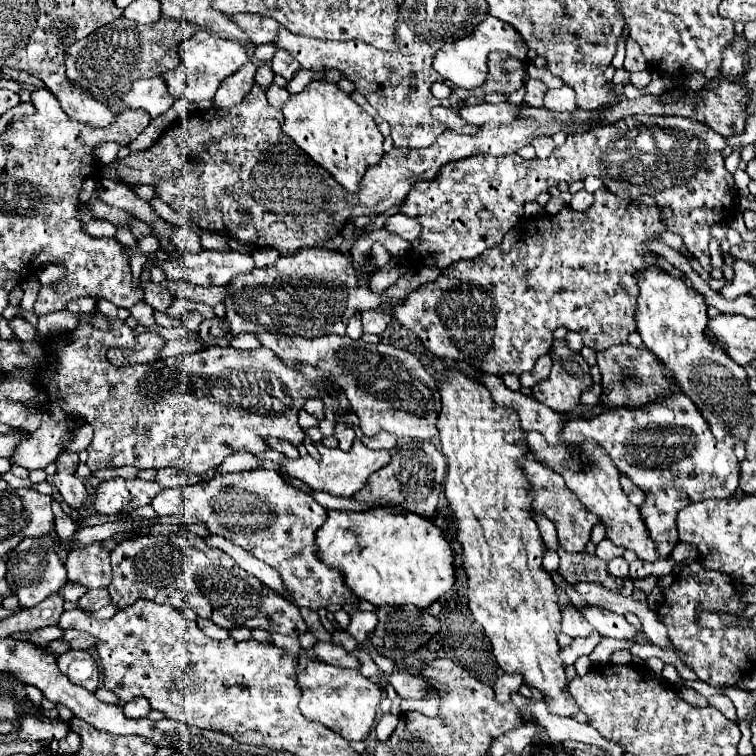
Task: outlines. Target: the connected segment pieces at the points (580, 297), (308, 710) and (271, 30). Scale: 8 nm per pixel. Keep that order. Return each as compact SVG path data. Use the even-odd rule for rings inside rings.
M600 189L594 193L594 199L600 201L594 201L586 213L576 213L566 207L558 215L530 219L526 225L518 225L520 241L508 255L492 247L474 259L456 261L456 265L444 269L436 281L410 293L404 301L406 305L394 309L394 317L406 329L414 331L434 355L466 363L478 373L498 377L504 373L520 375L530 371L538 357L548 353L552 333L562 325L580 333L584 345L594 351L626 343L628 335L636 331L634 307L638 289L634 275L648 267L644 263L644 241L656 239L666 225L660 221L660 211L650 197L646 197L642 205L632 205L632 201L616 201L612 193Z
M302 649L298 661L298 683L302 687L300 713L310 721L320 723L334 733L340 733L346 741L364 741L370 729L376 725L380 687L366 679L358 669L334 667L318 659L310 661Z
M232 15L230 17L254 45L272 43L272 37L276 37L276 29L280 27L270 17L256 17L256 15Z

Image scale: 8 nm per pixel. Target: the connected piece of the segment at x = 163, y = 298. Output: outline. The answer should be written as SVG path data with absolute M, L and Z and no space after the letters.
M144 281L142 289L144 289L144 301L148 305L152 305L152 309L156 309L156 311L166 311L174 301L174 295L168 289L164 289L162 285L156 285L152 281Z

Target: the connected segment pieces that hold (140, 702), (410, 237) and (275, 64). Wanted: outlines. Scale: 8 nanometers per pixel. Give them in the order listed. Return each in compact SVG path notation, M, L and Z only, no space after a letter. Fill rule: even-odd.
M136 697L124 705L124 715L132 717L132 719L142 719L142 717L148 717L150 709L152 707L150 707L146 697Z
M404 213L392 215L392 217L388 219L388 223L386 223L386 229L388 229L390 233L400 235L400 237L406 239L406 241L414 241L414 239L420 235L420 225L418 225L418 221L416 221L414 217L404 215Z
M276 51L274 59L272 59L272 69L276 75L282 75L286 81L290 81L294 77L294 73L300 71L300 65L296 65L296 59L288 57L288 53Z

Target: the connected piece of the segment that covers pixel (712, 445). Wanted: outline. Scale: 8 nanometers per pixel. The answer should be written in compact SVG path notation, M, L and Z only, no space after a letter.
M684 393L664 397L664 401L648 405L648 409L632 409L632 413L622 409L620 413L604 411L594 419L570 419L562 425L560 441L554 447L540 433L526 433L526 443L534 451L532 457L536 461L544 465L566 465L572 471L580 471L580 461L584 461L580 445L586 439L604 447L618 471L648 495L640 511L650 539L656 545L658 559L668 559L678 543L676 517L680 509L704 499L728 499L738 489L740 467L734 455L734 439L728 435L722 441L714 441L702 413Z

